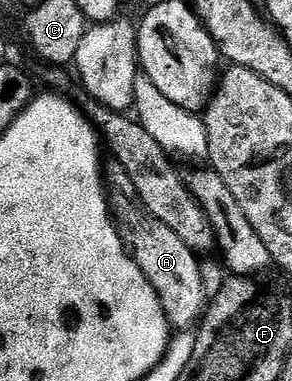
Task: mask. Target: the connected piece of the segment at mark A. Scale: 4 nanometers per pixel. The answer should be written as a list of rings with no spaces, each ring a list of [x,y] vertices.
[[[107,163],[104,168],[104,184],[108,189],[112,215],[120,229],[122,243],[126,245],[136,266],[140,266],[146,281],[156,290],[171,329],[193,329],[203,319],[208,308],[208,290],[202,281],[199,257],[188,246],[184,246],[184,242],[180,242],[180,238],[176,238],[168,226],[148,215],[124,166]]]

